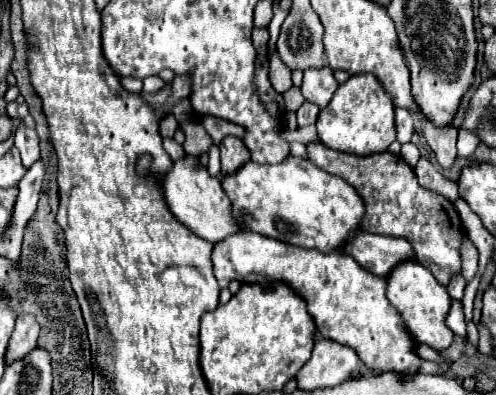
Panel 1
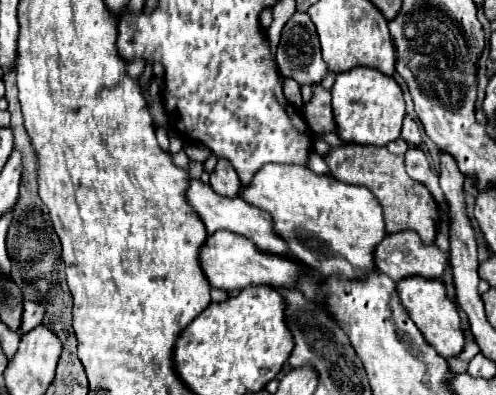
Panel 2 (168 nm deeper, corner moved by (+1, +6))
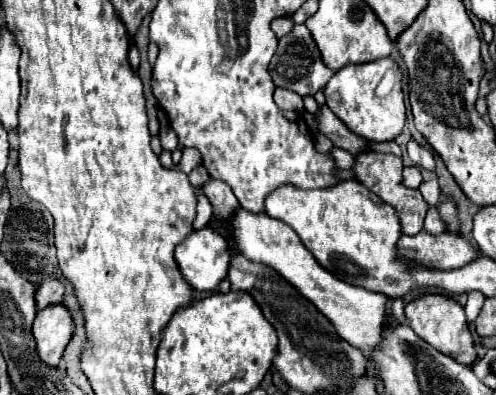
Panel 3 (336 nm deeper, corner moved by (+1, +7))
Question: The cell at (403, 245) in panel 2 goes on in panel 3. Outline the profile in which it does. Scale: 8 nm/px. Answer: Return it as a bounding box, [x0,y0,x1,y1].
[398,231,480,271]

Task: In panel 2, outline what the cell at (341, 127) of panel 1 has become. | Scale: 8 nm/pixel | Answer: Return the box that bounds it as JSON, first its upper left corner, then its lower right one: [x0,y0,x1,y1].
[332,66,404,146]

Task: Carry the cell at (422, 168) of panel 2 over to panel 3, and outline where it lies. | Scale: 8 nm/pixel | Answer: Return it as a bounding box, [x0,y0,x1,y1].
[404,167,422,189]

